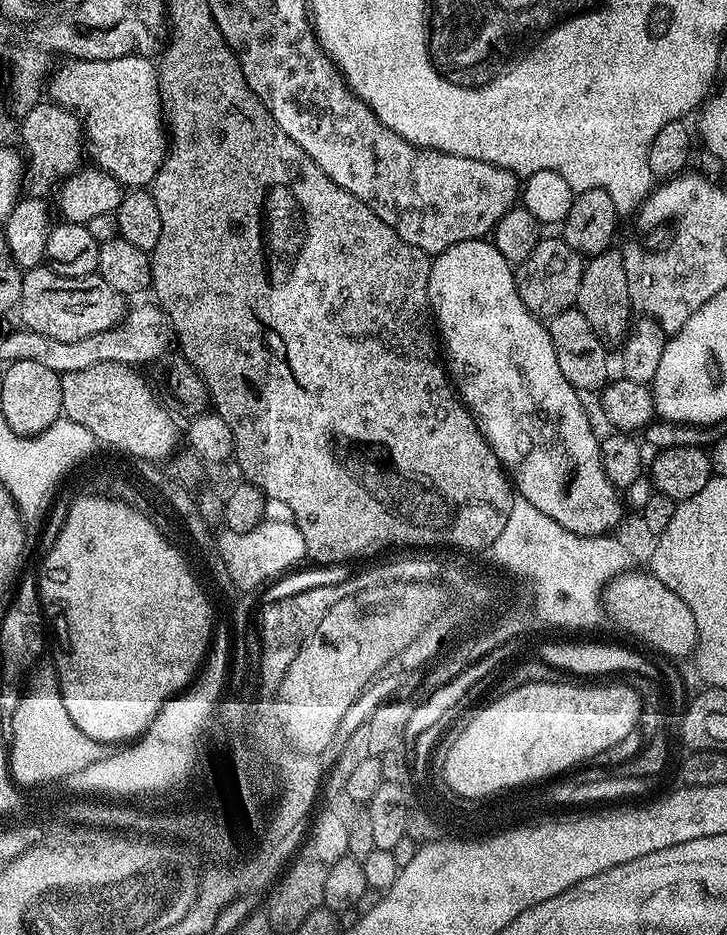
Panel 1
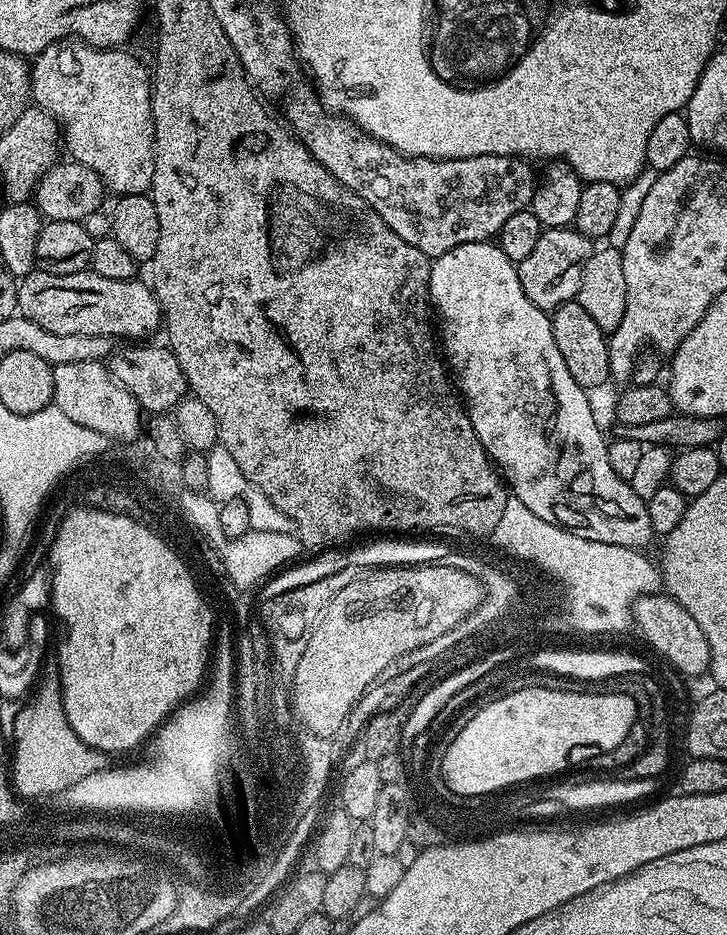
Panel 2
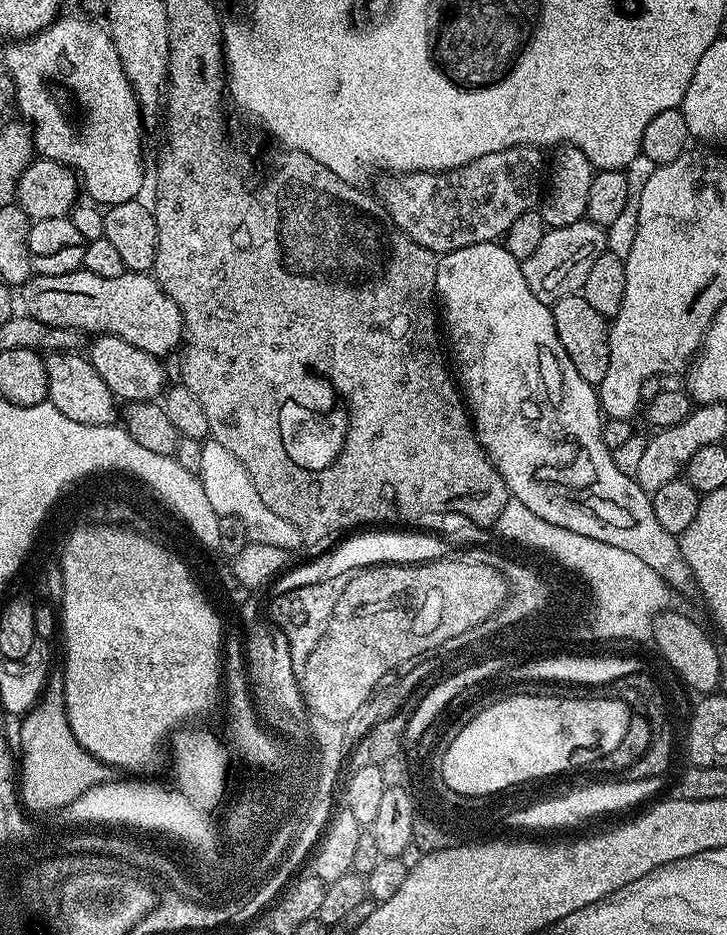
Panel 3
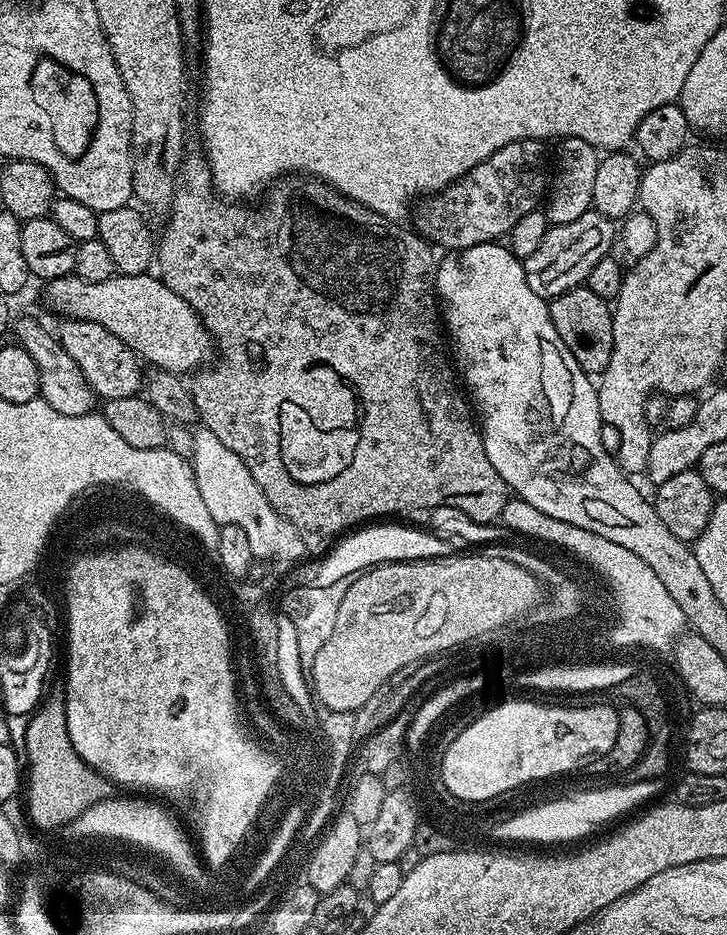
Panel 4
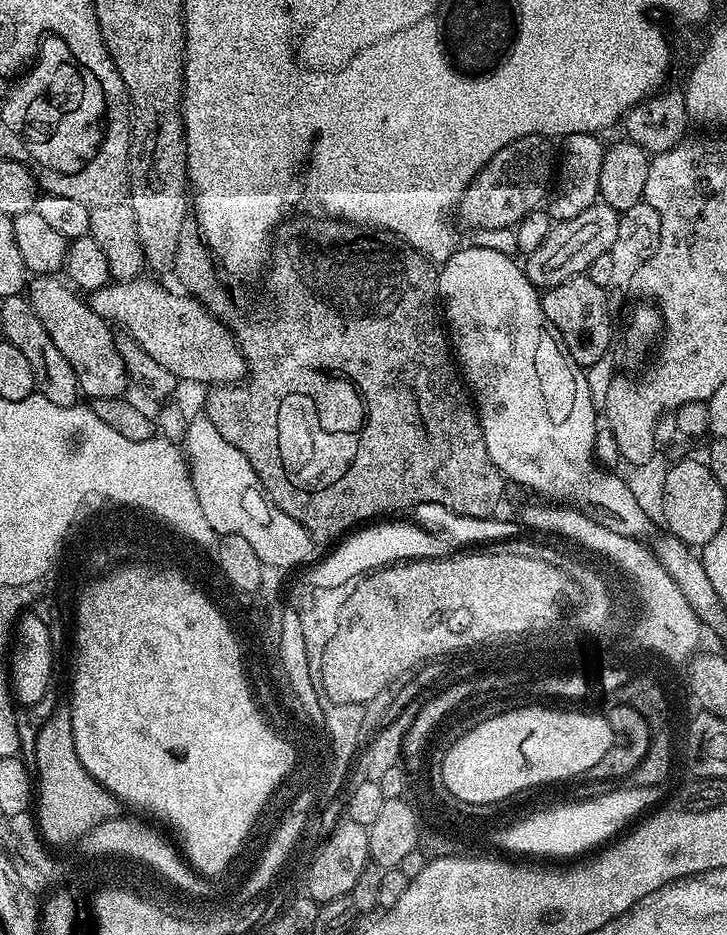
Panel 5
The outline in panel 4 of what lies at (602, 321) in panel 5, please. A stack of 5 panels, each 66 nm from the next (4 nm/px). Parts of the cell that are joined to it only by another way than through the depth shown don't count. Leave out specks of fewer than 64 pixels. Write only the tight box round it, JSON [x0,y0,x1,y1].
[548,286,614,374]

